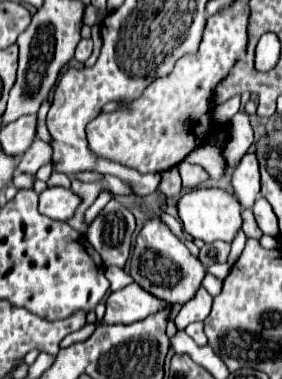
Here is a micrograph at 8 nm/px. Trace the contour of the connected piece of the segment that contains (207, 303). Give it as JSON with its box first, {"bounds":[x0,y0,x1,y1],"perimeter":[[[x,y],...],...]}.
{"bounds":[174,288,212,330],"perimeter":[[[200,288],[198,294],[196,294],[190,302],[186,302],[186,304],[180,308],[178,316],[174,318],[176,328],[182,330],[182,328],[186,328],[190,322],[206,320],[210,308],[212,308],[212,296],[210,296],[204,288]]]}

